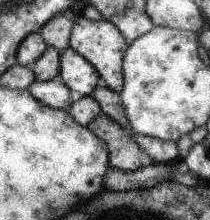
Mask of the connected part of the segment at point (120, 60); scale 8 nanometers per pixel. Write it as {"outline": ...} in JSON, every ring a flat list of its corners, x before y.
{"outline":[[83,16,77,19,72,27,69,48,84,56,97,69,100,73,101,84,119,93,124,89,125,84,124,58,128,41,124,39,120,29,109,20,91,21]]}

